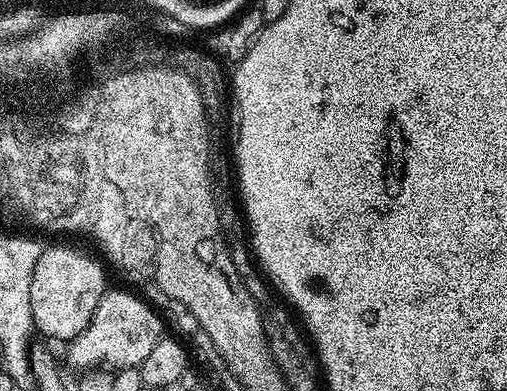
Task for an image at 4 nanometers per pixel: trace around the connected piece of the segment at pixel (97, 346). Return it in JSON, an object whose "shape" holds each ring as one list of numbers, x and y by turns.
{"shape":[[111,288,104,293,103,298,97,304,97,308,86,328,66,343,67,362,73,369,79,370,78,372,87,372,92,368,99,367,111,368,107,366,116,366,119,370,125,369,126,366,137,368,145,360,145,356,149,356,149,352,153,348,153,340,164,337,164,334,162,320,137,295,130,294,127,290,114,290,114,288]]}

